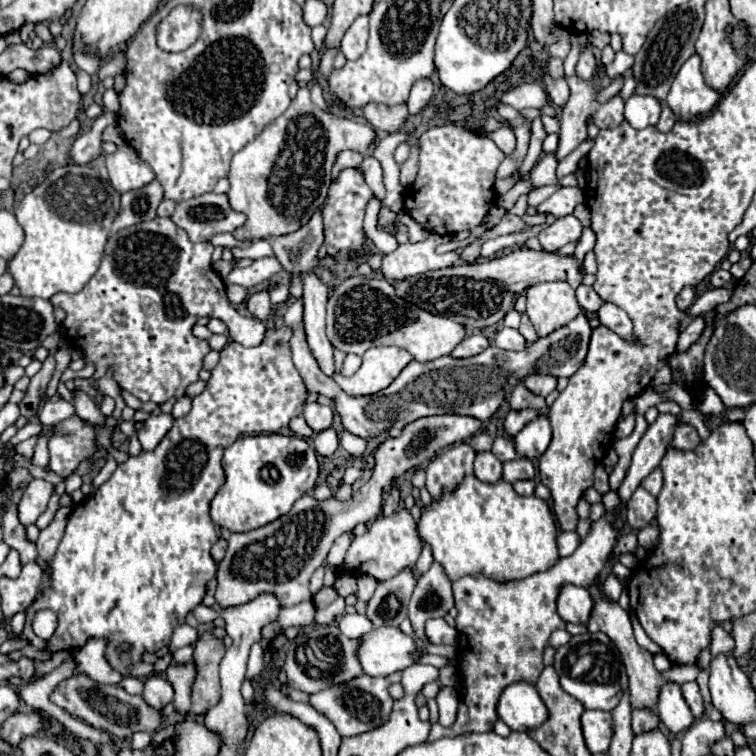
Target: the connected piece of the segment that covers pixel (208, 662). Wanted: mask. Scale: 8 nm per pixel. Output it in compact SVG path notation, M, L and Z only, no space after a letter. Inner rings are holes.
M206 630L194 644L196 680L192 684L192 716L206 714L220 700L218 666L224 656L224 642Z

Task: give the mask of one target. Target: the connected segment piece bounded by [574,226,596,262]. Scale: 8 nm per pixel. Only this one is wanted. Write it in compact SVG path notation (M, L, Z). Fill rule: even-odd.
M586 226L586 228L584 228L584 232L582 232L580 242L576 244L576 252L574 252L576 260L578 260L578 262L582 262L582 260L584 260L584 256L586 256L588 252L592 252L592 250L594 250L594 246L596 246L596 234L594 234L594 230L592 230L590 226Z

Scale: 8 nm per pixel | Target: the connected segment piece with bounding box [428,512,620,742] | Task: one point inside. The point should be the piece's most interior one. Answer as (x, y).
(503, 629)

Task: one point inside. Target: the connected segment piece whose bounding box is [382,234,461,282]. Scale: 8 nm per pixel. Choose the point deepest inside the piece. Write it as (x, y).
(410, 259)

